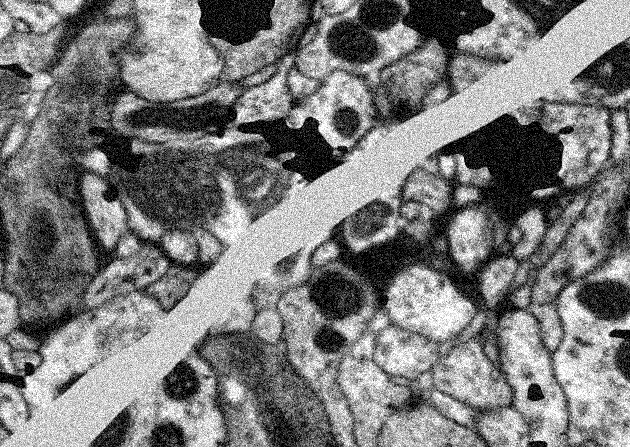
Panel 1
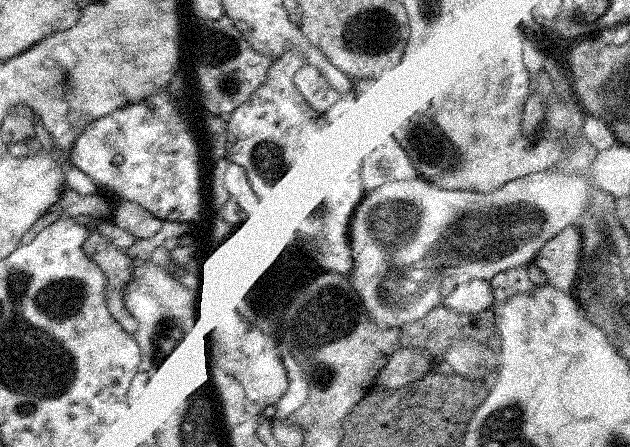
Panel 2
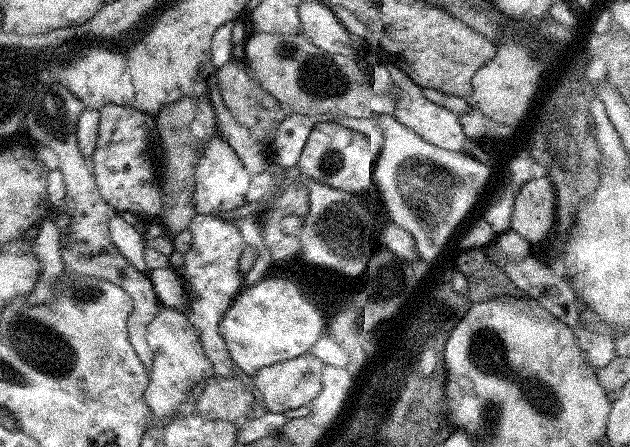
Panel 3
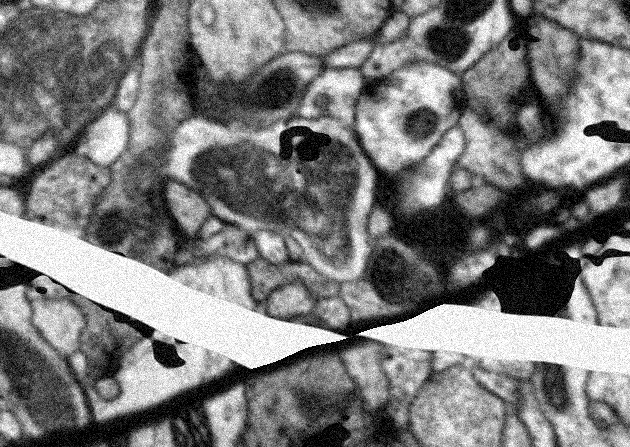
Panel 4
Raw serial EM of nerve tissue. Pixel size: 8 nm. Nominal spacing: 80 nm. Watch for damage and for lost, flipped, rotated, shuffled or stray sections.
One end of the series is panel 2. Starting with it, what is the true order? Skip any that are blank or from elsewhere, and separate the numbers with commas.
2, 4, 1, 3

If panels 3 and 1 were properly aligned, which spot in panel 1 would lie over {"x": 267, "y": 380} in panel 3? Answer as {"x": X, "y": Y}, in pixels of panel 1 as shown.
{"x": 426, "y": 354}

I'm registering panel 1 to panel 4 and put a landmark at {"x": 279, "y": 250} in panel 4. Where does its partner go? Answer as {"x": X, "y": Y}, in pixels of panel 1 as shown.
{"x": 190, "y": 256}

